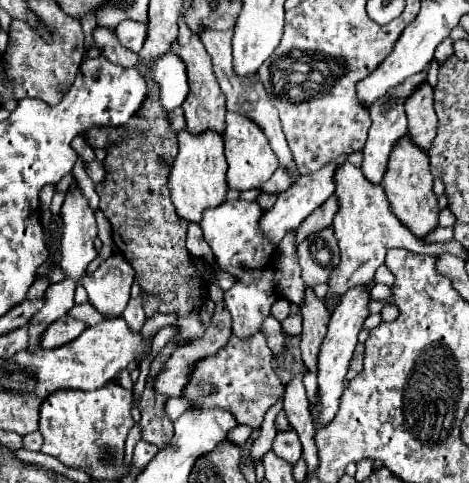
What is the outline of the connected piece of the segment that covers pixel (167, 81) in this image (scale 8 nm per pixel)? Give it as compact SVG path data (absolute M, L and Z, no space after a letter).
M169 53L161 59L157 59L151 65L151 77L161 85L161 105L167 111L173 111L175 107L183 105L189 83L185 73L185 63L175 53Z

